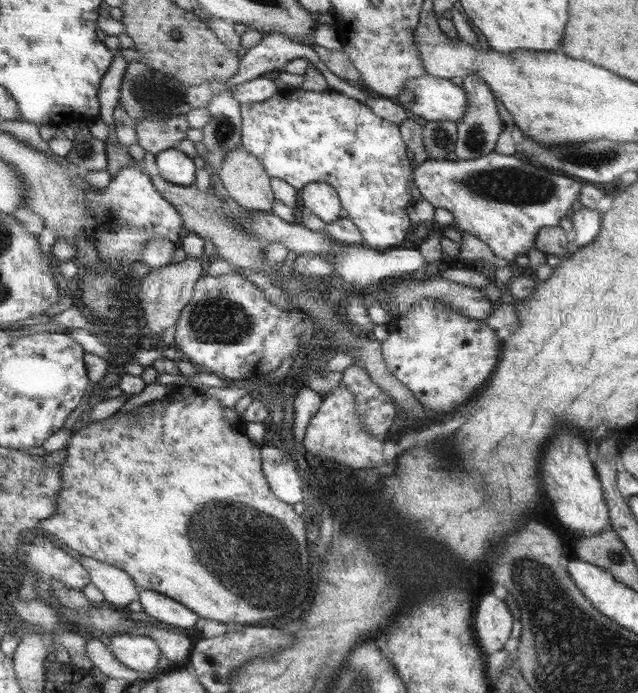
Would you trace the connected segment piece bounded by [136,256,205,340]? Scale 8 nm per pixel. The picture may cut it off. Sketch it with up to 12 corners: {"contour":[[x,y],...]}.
{"contour":[[202,258],[150,269],[138,280],[150,330],[174,327],[205,274]]}

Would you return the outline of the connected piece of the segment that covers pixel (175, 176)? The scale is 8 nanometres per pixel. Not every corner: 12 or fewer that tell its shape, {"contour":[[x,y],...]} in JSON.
{"contour":[[178,149],[155,154],[160,176],[194,185],[196,166]]}

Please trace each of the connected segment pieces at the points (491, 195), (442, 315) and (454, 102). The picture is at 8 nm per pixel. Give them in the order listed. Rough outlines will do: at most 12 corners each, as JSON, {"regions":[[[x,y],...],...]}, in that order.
{"regions":[[[495,150],[418,165],[452,226],[512,261],[582,181]],[[434,297],[381,349],[431,414],[486,384],[503,340]],[[430,74],[396,98],[410,115],[456,124],[469,108],[465,86]]]}

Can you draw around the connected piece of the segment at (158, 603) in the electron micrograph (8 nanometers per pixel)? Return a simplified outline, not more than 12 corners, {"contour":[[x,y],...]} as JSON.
{"contour":[[141,589],[147,616],[171,628],[195,628],[199,616],[164,593]]}

